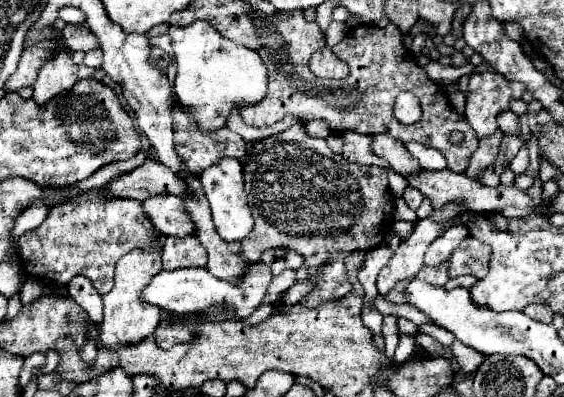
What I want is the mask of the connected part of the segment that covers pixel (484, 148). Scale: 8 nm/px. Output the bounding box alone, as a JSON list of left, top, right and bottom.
[465,132,503,178]

